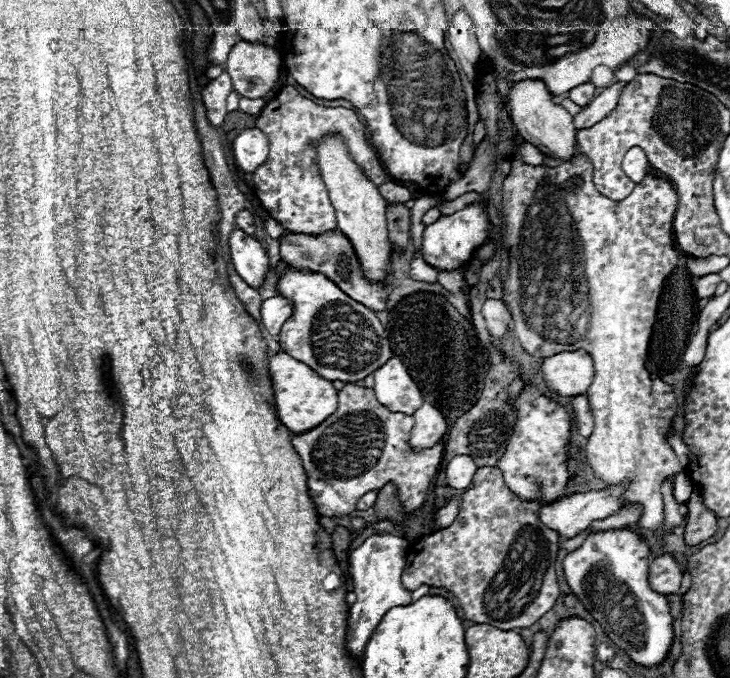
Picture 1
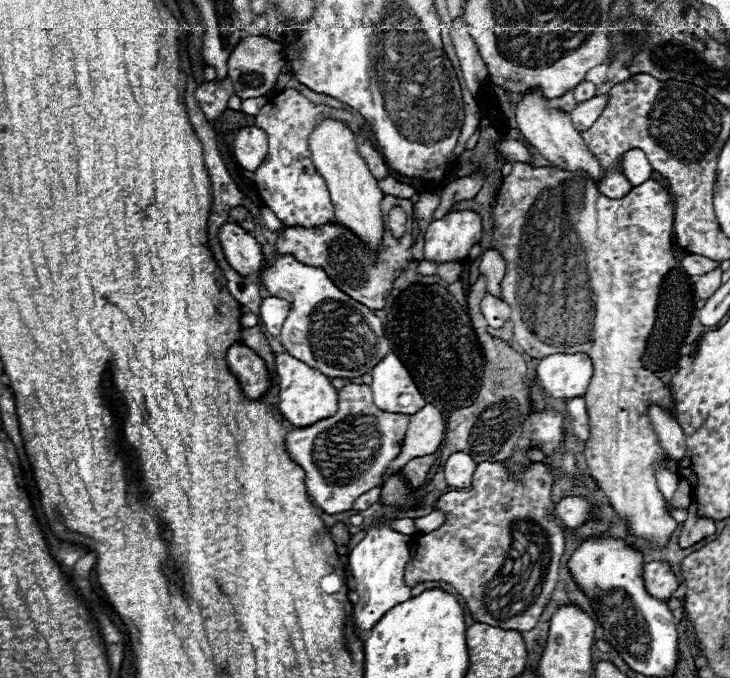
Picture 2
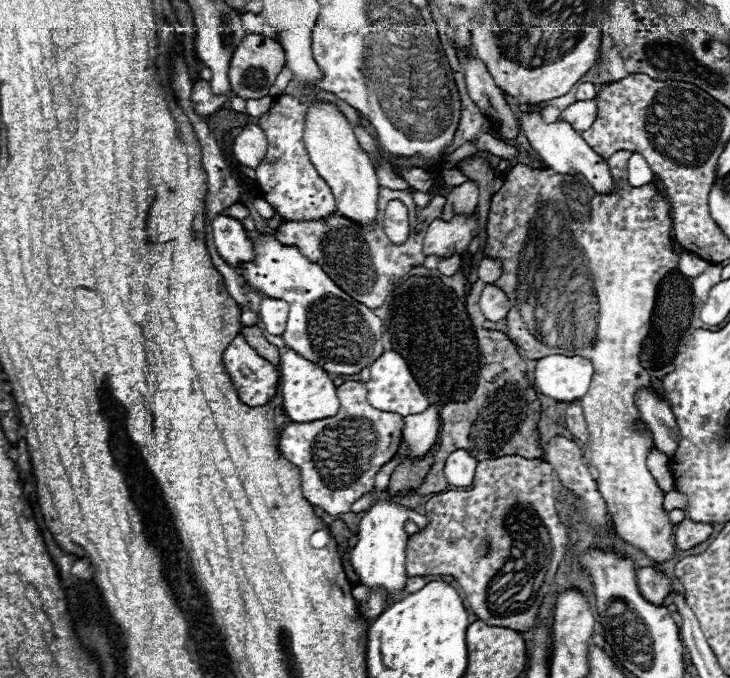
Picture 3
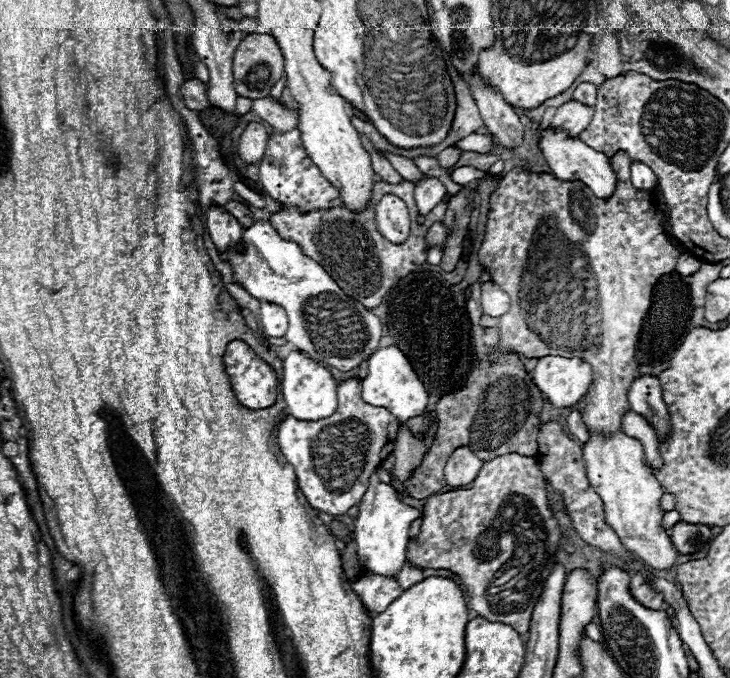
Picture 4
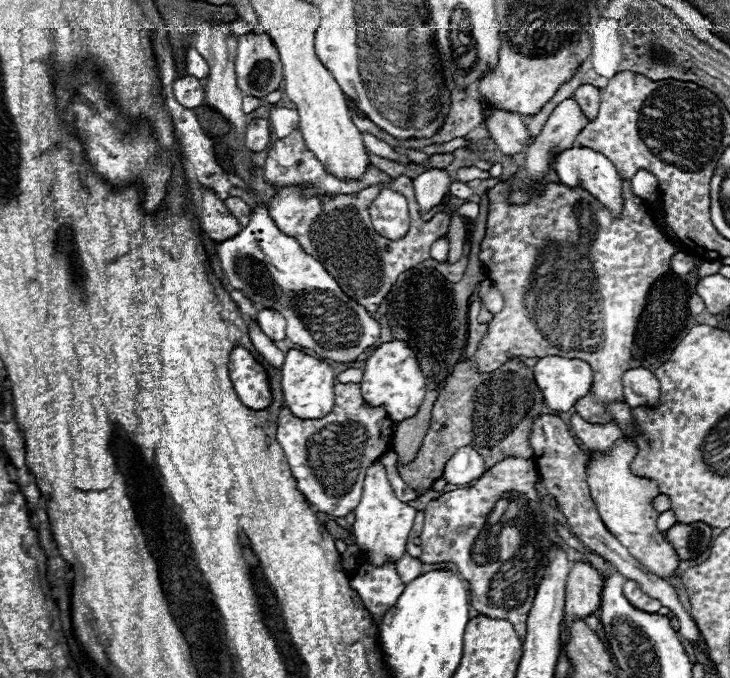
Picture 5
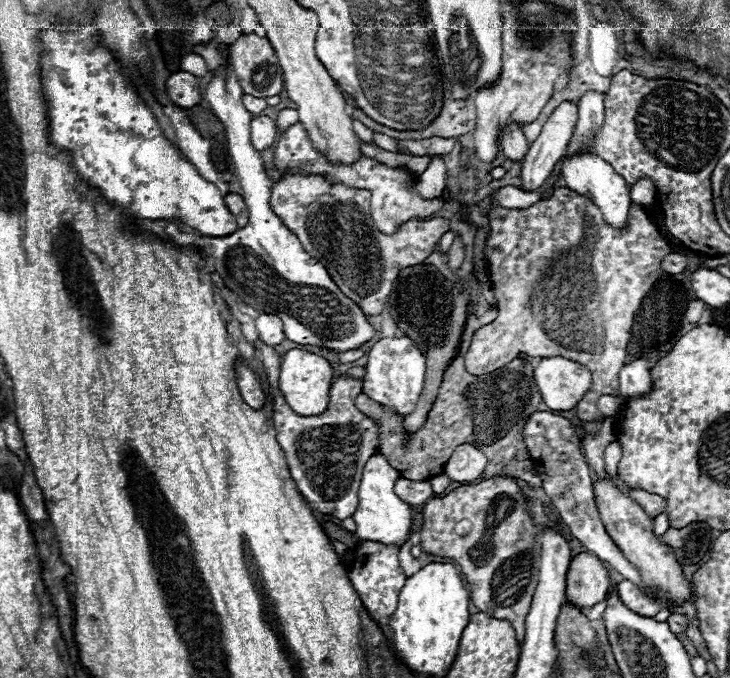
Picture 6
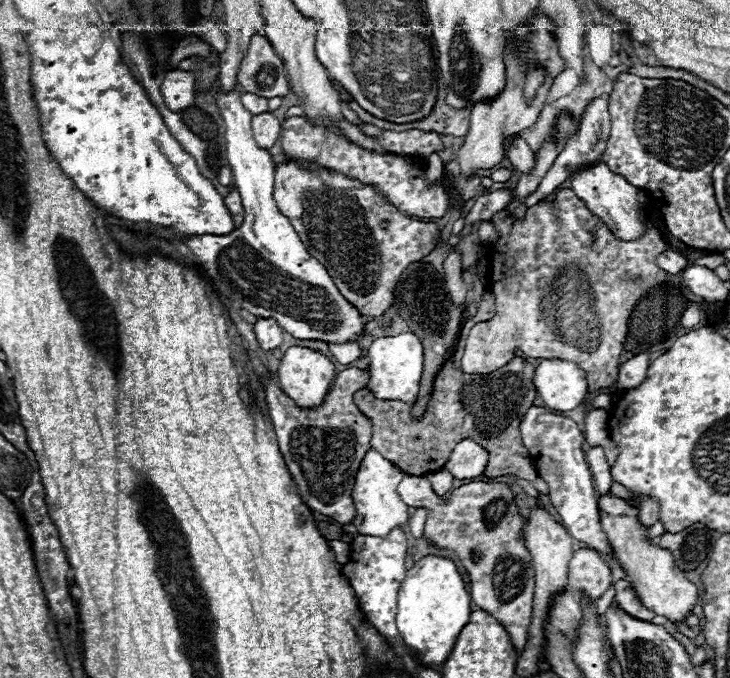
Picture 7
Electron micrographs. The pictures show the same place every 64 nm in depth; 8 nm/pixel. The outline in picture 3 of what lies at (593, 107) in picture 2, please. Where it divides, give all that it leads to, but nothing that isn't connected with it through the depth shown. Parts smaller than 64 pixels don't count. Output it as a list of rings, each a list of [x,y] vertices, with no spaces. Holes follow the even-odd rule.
[[[596,98],[594,100],[580,100],[580,102],[574,102],[572,106],[568,106],[566,110],[562,110],[560,120],[570,122],[574,130],[582,132],[592,126],[592,122],[596,120],[596,114],[598,114]]]

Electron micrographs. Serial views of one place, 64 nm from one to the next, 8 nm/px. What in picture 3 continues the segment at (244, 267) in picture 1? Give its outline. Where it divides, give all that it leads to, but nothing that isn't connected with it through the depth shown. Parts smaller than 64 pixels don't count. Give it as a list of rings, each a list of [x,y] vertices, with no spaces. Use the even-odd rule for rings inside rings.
[[[218,216],[212,228],[214,228],[216,248],[232,268],[240,268],[240,264],[256,260],[254,244],[238,220],[228,216]]]

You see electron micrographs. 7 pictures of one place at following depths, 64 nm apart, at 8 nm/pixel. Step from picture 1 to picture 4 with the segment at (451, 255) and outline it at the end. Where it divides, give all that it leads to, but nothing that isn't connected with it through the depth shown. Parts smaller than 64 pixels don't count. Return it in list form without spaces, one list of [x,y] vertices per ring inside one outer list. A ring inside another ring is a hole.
[[[440,222],[432,224],[432,226],[430,226],[430,230],[428,230],[428,234],[426,234],[426,244],[428,244],[428,248],[444,246],[444,244],[446,244],[448,234],[450,234],[450,230],[448,230],[444,224],[440,224]]]

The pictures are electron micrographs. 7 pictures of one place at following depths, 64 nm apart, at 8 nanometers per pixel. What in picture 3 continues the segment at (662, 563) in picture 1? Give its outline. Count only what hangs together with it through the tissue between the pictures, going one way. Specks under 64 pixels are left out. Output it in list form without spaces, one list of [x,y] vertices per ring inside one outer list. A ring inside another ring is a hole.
[[[646,566],[646,568],[640,568],[636,572],[636,580],[638,580],[638,586],[640,586],[640,592],[646,600],[654,602],[654,604],[662,604],[666,600],[666,596],[672,592],[672,582],[670,578],[656,570],[654,566]]]

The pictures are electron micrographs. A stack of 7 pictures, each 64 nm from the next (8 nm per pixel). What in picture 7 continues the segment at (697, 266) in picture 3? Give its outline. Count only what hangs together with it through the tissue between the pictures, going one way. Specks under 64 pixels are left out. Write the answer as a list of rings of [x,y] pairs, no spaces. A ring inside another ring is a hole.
[[[672,250],[658,256],[658,268],[662,268],[668,274],[678,274],[680,270],[686,268],[686,264],[688,264],[686,258],[682,254],[674,254]]]

